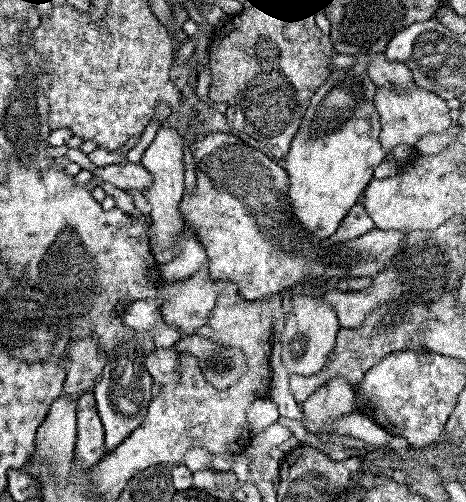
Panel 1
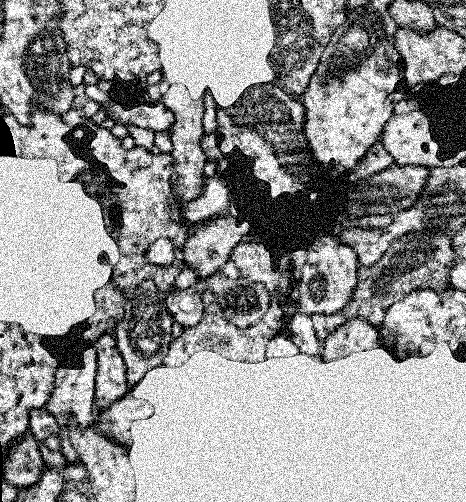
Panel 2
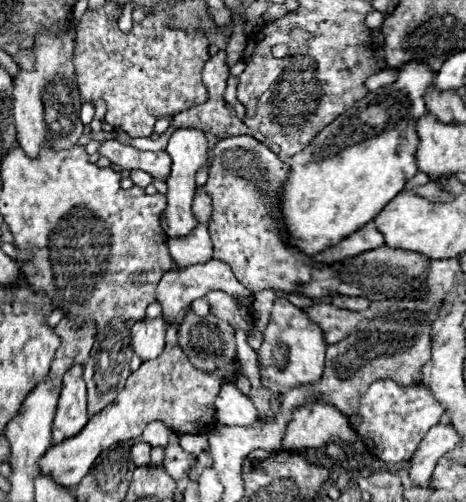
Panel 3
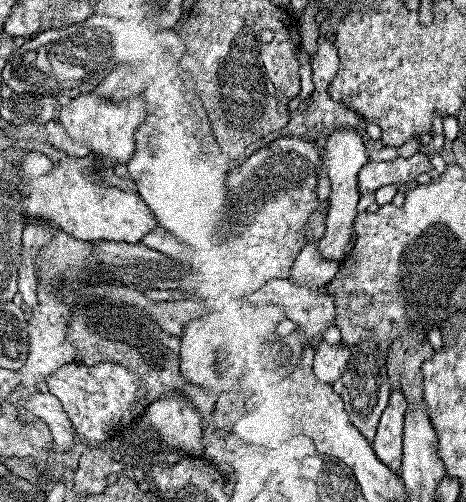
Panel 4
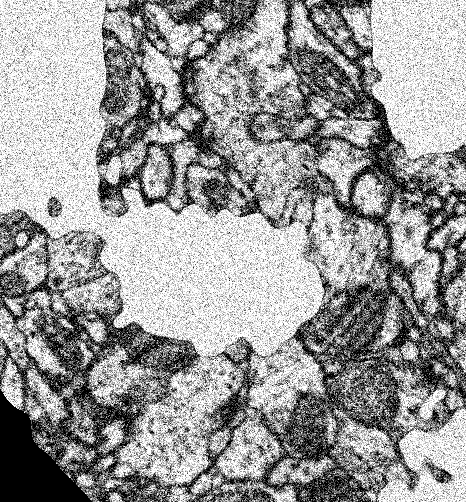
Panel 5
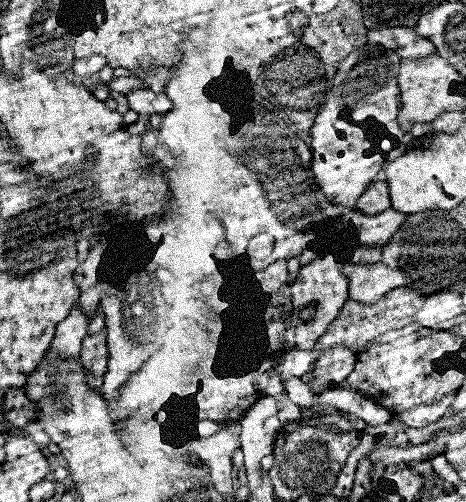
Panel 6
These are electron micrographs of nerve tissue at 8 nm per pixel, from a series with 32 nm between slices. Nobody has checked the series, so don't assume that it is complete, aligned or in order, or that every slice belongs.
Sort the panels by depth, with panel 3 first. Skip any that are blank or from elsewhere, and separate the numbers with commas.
3, 4, 2, 1, 5, 6

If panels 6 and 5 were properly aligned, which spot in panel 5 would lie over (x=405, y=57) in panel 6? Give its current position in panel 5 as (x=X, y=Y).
(x=287, y=460)

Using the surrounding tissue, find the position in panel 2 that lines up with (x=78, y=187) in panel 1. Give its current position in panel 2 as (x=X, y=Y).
(x=98, y=125)

